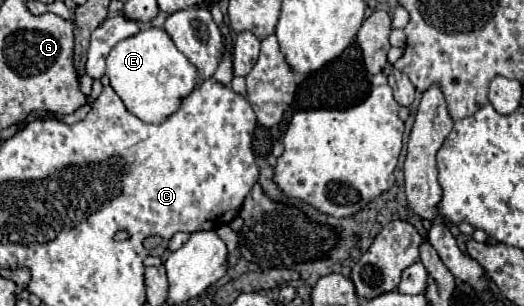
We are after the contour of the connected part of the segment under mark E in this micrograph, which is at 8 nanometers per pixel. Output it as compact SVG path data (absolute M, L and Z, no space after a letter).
M144 27L134 37L120 41L106 57L106 65L110 85L126 109L154 125L172 117L180 109L184 97L188 97L198 83L196 67L176 49L170 35L156 27Z

